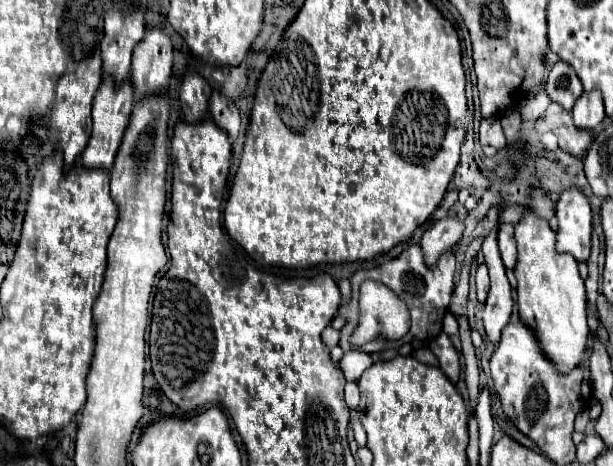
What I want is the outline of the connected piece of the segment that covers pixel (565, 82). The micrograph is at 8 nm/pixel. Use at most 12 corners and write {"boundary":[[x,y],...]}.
{"boundary":[[566,62],[548,74],[548,96],[566,110],[584,92]]}

